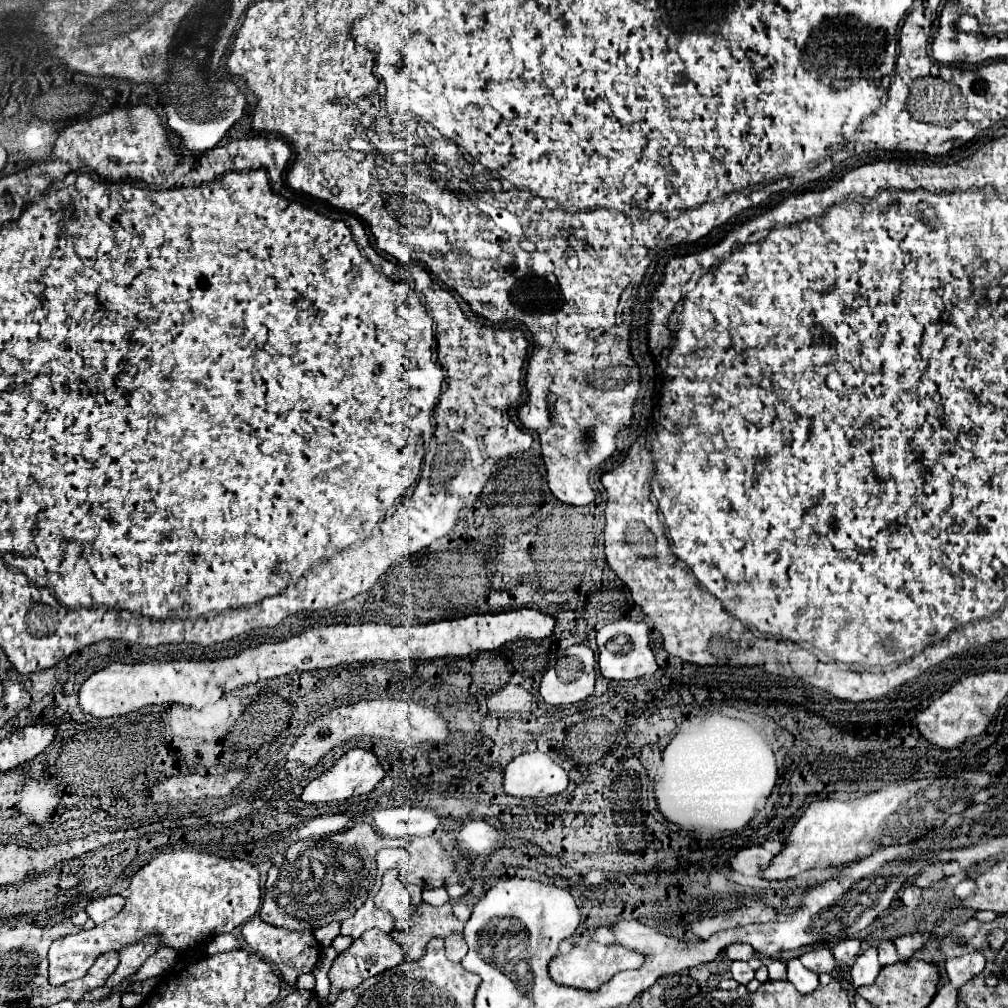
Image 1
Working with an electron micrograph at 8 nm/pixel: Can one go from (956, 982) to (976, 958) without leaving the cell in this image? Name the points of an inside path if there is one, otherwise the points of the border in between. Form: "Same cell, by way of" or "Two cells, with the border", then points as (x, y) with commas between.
Same cell, by way of (967, 971)

